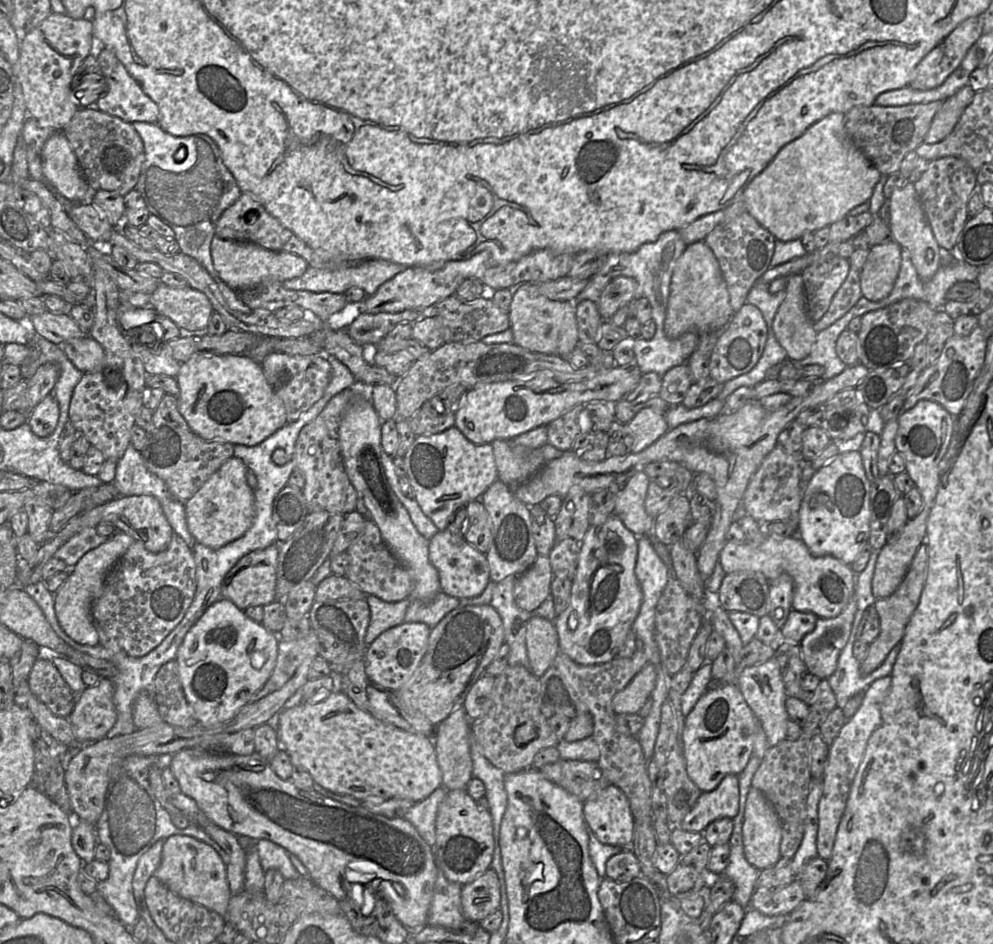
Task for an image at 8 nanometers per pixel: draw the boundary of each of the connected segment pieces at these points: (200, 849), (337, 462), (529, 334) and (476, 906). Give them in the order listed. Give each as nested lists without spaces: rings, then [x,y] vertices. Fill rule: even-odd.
[[[172,835],[164,840],[161,862],[154,875],[176,895],[215,911],[222,917],[232,897],[227,868],[209,844],[187,835]]]
[[[321,415],[300,430],[295,445],[295,464],[305,476],[303,494],[309,511],[324,510],[346,516],[356,510],[358,494],[346,473],[340,443],[329,436]]]
[[[523,283],[513,289],[508,311],[513,343],[532,352],[569,358],[577,347],[578,329],[574,301],[557,301],[542,295],[536,284]]]
[[[489,868],[471,883],[462,886],[461,908],[469,921],[479,923],[500,908],[500,883],[496,872]]]

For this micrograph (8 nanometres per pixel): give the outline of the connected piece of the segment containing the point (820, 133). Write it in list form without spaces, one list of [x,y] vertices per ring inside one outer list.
[[[832,113],[811,126],[800,138],[782,148],[769,165],[745,188],[742,199],[747,212],[777,240],[800,239],[805,232],[820,228],[847,216],[848,212],[870,200],[881,173],[859,150],[845,129],[845,114]]]

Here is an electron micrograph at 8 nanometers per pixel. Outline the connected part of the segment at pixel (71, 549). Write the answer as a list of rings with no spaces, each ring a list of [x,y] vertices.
[[[86,528],[72,536],[54,554],[65,562],[68,569],[73,568],[90,550],[105,543],[109,537],[100,536],[95,528]]]

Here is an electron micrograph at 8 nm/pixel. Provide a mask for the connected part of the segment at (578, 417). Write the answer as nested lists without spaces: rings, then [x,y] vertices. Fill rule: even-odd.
[[[576,405],[547,424],[547,443],[566,452],[580,435],[590,433],[591,422],[585,406]]]

